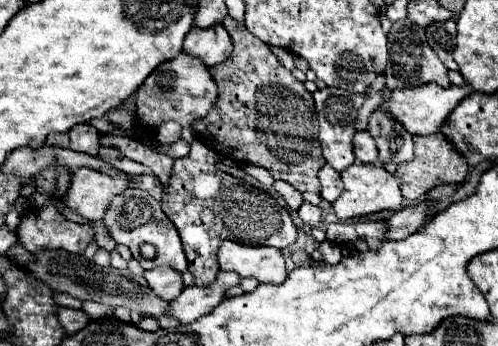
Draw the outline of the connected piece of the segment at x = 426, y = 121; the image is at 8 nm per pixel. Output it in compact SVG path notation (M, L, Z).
M421 86L421 88L407 88L407 90L393 90L389 96L389 116L397 120L409 134L433 134L439 132L451 110L473 92L471 86L451 86L451 88L441 88L441 86Z

